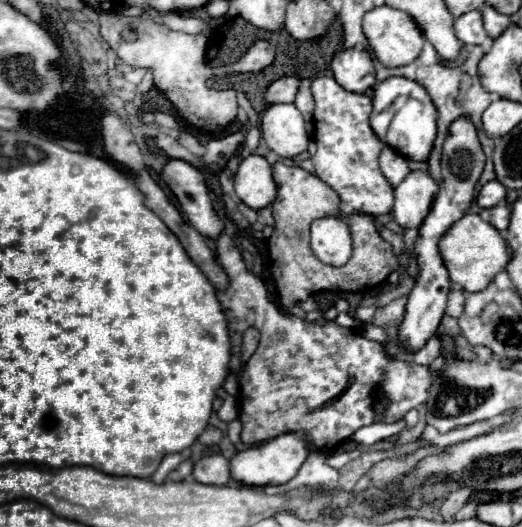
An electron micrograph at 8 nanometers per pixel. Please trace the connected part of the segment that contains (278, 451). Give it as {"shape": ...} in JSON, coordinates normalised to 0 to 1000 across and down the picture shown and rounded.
{"shape":[[[548,820],[548,824],[536,824],[536,827],[506,839],[502,846],[460,854],[441,873],[441,899],[452,915],[475,918],[475,922],[544,918],[559,903],[567,903],[567,896],[575,892],[575,884],[582,880],[586,865],[590,865],[590,858],[594,858],[594,835],[582,820]]]}

